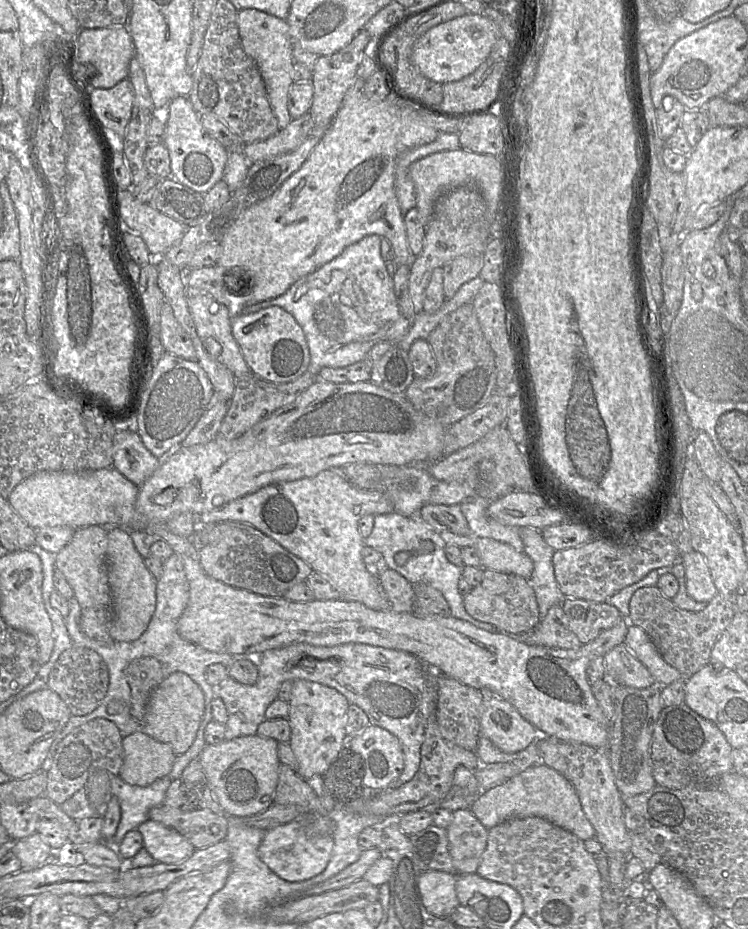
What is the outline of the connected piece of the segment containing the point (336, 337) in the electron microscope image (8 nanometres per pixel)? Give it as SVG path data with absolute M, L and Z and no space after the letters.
M377 234L363 237L358 242L346 247L340 255L331 261L300 278L284 294L246 306L241 313L249 314L271 306L279 306L289 312L302 328L309 347L310 365L307 371L317 377L323 367L345 368L364 360L370 349L380 341L398 342L404 340L404 342L412 341L413 343L418 339L427 340L428 335L446 315L466 303L471 303L484 283L480 276L471 279L461 285L450 299L445 299L439 310L431 314L421 311L414 316L411 322L400 312L394 293L393 276L387 272L386 262L380 254L381 238Z

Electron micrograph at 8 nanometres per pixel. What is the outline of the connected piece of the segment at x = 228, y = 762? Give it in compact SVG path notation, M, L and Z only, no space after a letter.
M259 735L244 736L208 745L198 757L209 787L223 813L232 817L250 817L266 811L274 804L278 783L278 742Z

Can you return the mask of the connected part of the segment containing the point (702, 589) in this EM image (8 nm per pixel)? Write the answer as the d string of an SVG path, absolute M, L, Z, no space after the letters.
M692 550L681 556L681 562L685 570L687 594L697 602L708 603L716 595L717 590L705 557L701 553Z

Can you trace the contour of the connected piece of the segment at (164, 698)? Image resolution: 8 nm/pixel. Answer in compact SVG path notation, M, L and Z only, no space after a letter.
M176 671L152 692L141 731L168 744L176 756L179 756L186 753L194 743L204 712L205 696L200 686L187 674Z

